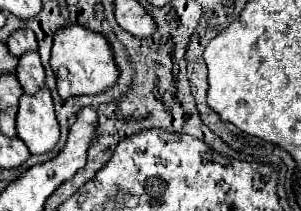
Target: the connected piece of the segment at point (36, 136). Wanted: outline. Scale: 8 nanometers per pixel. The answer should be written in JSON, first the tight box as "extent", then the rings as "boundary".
{"extent":[17,86,59,154],"boundary":[[[43,86],[35,96],[23,94],[19,100],[19,112],[17,112],[17,136],[27,144],[31,154],[45,154],[49,152],[57,140],[59,140],[59,124],[55,118],[55,108],[49,90]]]}

